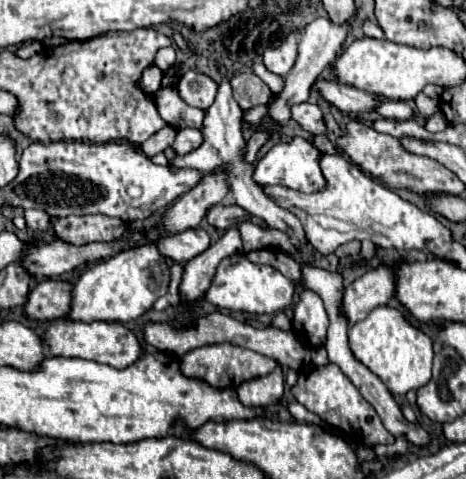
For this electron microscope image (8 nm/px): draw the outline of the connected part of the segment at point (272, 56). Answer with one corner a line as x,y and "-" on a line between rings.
292,32
278,48
268,48
264,52
264,66
278,74
278,76
286,76
290,72
290,68
294,66
294,60
296,60
296,46
298,46
298,36
300,32

